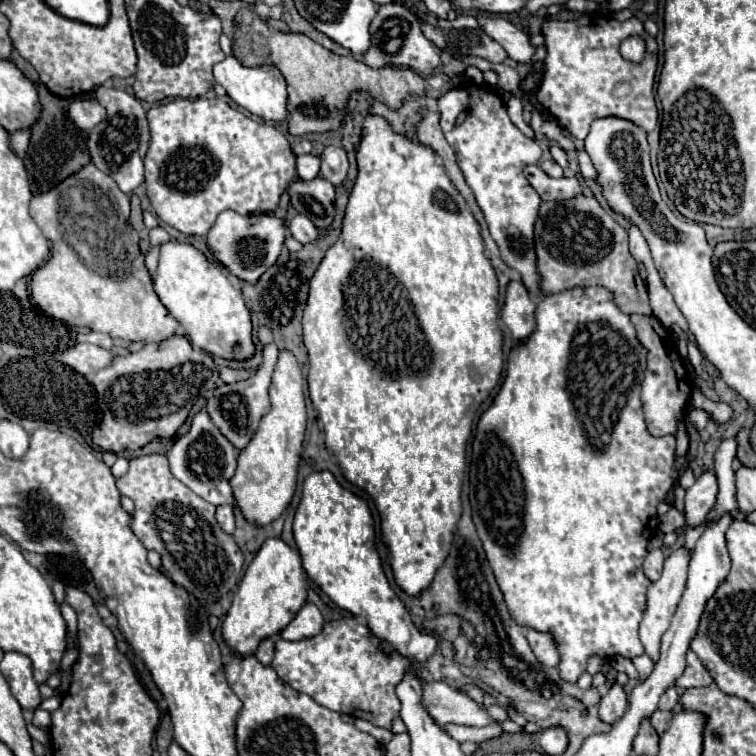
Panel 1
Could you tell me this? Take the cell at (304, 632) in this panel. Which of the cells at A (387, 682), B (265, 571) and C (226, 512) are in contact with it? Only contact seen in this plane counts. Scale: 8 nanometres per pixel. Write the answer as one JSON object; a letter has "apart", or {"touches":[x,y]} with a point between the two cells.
{"A":{"touches":[303,638]},"B":{"touches":[293,618]},"C":"apart"}

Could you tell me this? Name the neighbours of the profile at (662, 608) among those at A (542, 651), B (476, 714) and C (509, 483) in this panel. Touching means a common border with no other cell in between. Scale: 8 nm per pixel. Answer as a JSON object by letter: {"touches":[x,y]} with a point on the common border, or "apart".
{"A":"apart","B":"apart","C":{"touches":[641,619]}}

